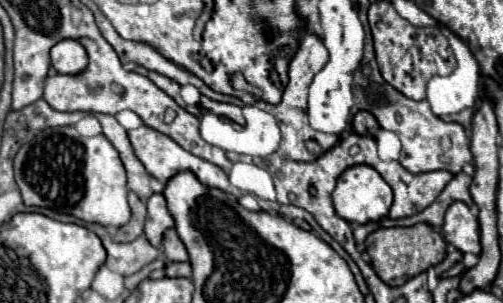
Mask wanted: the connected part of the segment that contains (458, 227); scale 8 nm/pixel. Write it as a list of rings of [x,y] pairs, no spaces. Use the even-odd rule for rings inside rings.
[[[454,202],[448,206],[442,226],[444,240],[458,248],[460,252],[472,252],[480,254],[480,224],[478,218],[470,212],[470,208],[464,202]]]

